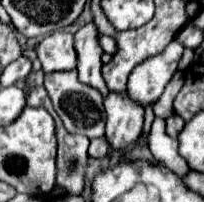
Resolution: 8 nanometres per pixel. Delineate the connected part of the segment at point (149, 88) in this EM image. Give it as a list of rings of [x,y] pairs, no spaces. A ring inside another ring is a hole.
[[[171,41],[167,49],[157,57],[147,57],[145,61],[141,61],[141,65],[137,65],[137,69],[133,69],[133,73],[129,75],[129,97],[139,101],[141,105],[153,105],[161,97],[171,75],[177,71],[183,49],[185,47],[179,41]]]

